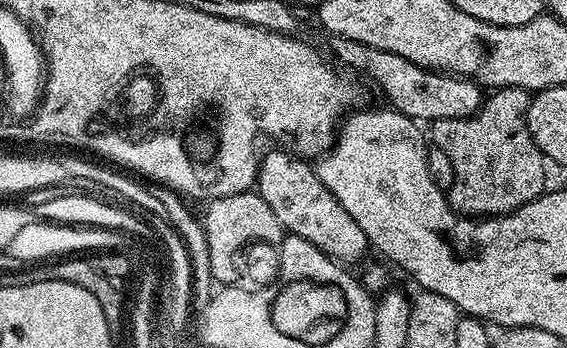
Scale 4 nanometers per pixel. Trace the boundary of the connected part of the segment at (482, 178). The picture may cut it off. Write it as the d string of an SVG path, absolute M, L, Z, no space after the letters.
M504 86L488 93L476 114L467 118L436 118L430 123L430 141L453 164L453 184L445 193L456 214L511 214L544 193L548 163L527 127L531 99L526 90Z

